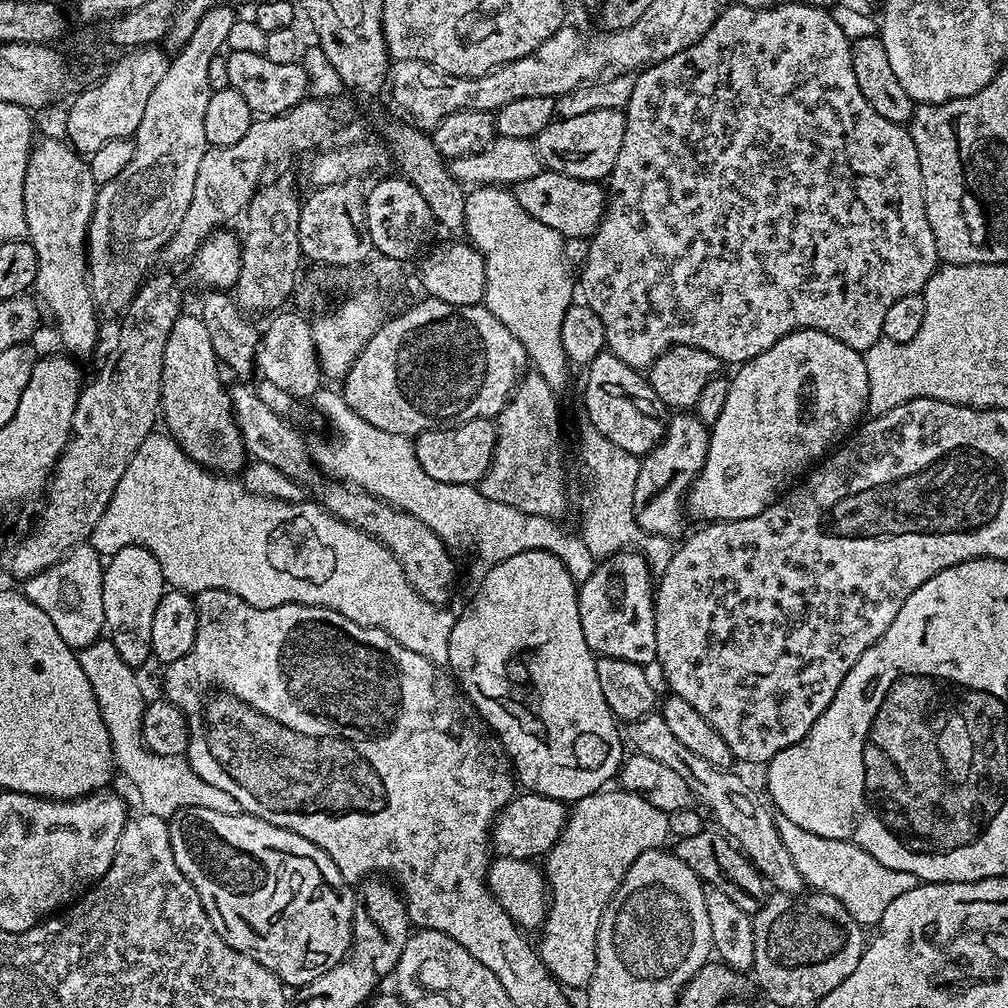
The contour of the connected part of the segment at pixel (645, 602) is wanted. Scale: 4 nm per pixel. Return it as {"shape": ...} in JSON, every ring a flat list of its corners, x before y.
{"shape":[[651,567,646,569,646,588,642,590,640,578,634,578,628,582,630,594,626,590,626,606,624,606,624,596,612,598,612,608,610,608,610,598,604,602,600,600,600,572,594,570,590,578,586,578,578,588,580,601,578,610,580,611,580,621,582,622,582,634,590,646,590,650,597,656,609,656,610,658,622,658,626,662,634,662,645,666,656,664,656,651,658,642,656,641,656,631,654,622,656,621,656,602,654,599,654,572]]}

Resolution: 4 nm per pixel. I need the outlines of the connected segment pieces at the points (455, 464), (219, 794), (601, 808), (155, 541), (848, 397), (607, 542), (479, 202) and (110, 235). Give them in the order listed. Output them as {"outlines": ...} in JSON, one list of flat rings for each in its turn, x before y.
{"outlines":[[[486,419,431,428,429,432,422,432,415,437,414,443,418,462,422,470,430,474,430,478,438,482,476,486,492,464,492,455,496,445,496,426,491,419]],[[98,639,90,647,81,649,77,656,86,678,90,679,91,689,98,699,99,712,111,736,113,763,117,771,124,773,134,786,143,806,141,809,147,815,168,820,179,812,192,808,213,810,218,814,243,811,230,794,199,778,187,757,160,756,144,745,143,716,148,702,147,699,144,700,144,694,136,680,135,669,129,667,111,640]],[[601,790,571,805,561,836,542,864,550,899,538,951,553,976,569,989,583,989,592,980,600,919,626,870,638,854,670,840,668,813,650,806,636,792,608,791]],[[153,434,145,438,142,446,138,446,134,458,130,458,130,466,126,466,126,474,122,474,122,482,118,482,118,486,110,498,110,506,106,506,102,518,98,518,98,526,94,526,90,543,94,551,99,552,101,557,104,558,114,555,126,546,138,546,150,550,150,554,154,554,154,558,158,558,158,566,162,570,165,581,173,589,181,592,195,594,202,590,218,590,221,588,230,594,238,594,238,598,250,602,250,606,258,606,259,608,273,608,283,604,313,604,319,608,329,608,346,618,350,618,350,622,358,622,367,628,382,629,386,634,393,636,402,646,406,646,406,650,414,650,414,654,422,654,430,662,441,666,447,665,448,655,450,654,450,634,456,625,456,616,453,613,448,613,449,609,447,607,423,600,414,590,414,586,410,586,406,574,402,574,402,566,398,566,398,558,394,558,394,554,390,554,390,558,393,558,393,560,386,560,386,572,374,572,374,574,308,574,306,560,304,560,306,554,304,554,304,544,302,544,306,532,308,532,308,520,304,518,304,514,300,514,296,510,296,503,273,500,270,497,251,493,250,490,244,488,239,479,210,472,200,464,193,462,177,446,171,436]],[[803,328,786,334,770,350,762,350,762,354,739,365,735,372,726,406,722,406,718,422,710,425,706,462,686,497,686,500,708,500,710,522,762,514,789,485,799,481,833,445,857,427,868,407,867,359,822,330]],[[581,424,580,460,592,479,582,535,590,554,594,554,597,561,607,560,615,552,631,549,635,545,632,543,642,536,634,514,634,482,638,482,640,460,634,454,614,446,614,442,610,442,610,438,603,436,592,424]],[[476,186,465,195,466,214,464,215,463,231,468,232,467,239,473,248,484,257,485,292,484,307,522,342,531,367,542,378,546,378,546,386,554,393,563,393,568,384,568,368,570,361,563,350,562,320,574,303,574,276,568,273,568,264,564,261,565,237,558,230,550,230,538,218,526,214,522,206,518,206,515,195,502,186]],[[223,6,212,8,200,19,194,34,190,34,188,41,169,59,166,74,162,74,162,82,154,86,154,94,150,94,150,102,146,102,146,114,142,114,142,122,134,137,136,149,130,158,130,166,126,166,126,170,122,170,118,178,99,185,94,214,88,227,86,279,92,303,101,313,123,313,129,301,136,295,142,277,148,274,148,263,155,261,166,244,170,243,189,209,198,164,210,147,206,142,206,106,212,92,210,62,214,62,221,51,220,47,223,49,227,45,228,35,237,19,238,13,234,9]]]}

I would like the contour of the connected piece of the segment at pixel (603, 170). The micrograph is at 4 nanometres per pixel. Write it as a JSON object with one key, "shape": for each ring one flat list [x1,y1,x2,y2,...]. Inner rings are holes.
{"shape":[[623,109,592,110,580,116,553,120,534,139,541,165,575,180,603,181,611,175,622,146,627,115]]}

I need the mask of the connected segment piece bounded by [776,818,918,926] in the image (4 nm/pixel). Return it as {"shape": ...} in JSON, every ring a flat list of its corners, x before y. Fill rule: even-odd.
{"shape":[[783,818,777,819,776,825,805,885,809,889,838,898,838,902,842,902,842,906,846,906,848,913,862,926,879,925,882,914,886,914,886,906,890,906,894,898,907,894,917,886,918,881,914,874,882,866,882,862,878,862,870,854,866,854,866,850,848,840,831,840,818,834,810,834,810,830,802,830,802,826,794,826,794,822]]}

